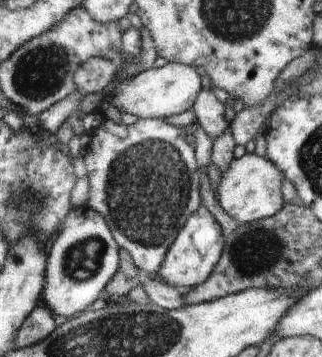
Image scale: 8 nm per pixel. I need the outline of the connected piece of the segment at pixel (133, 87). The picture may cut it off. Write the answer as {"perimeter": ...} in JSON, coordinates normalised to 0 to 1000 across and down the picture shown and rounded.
{"perimeter":[[[522,176],[506,190],[469,190],[407,216],[370,246],[348,241],[326,258],[326,272],[329,261],[339,261],[345,283],[320,277],[320,286],[354,294],[373,314],[432,331],[512,333],[596,303],[621,266],[624,246],[630,241],[618,230],[618,207],[599,185],[571,176]]]}

